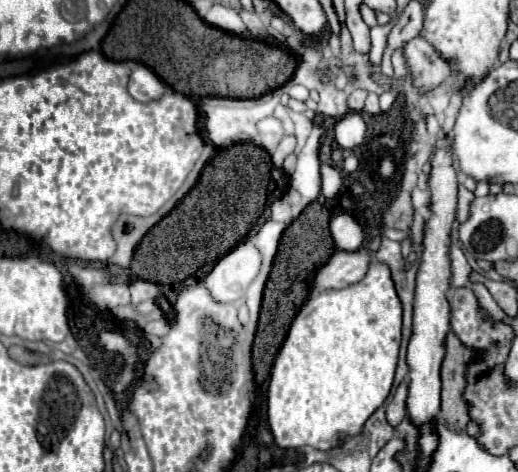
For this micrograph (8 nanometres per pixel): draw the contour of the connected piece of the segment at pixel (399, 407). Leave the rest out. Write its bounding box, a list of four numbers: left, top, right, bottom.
[387,380,407,426]

